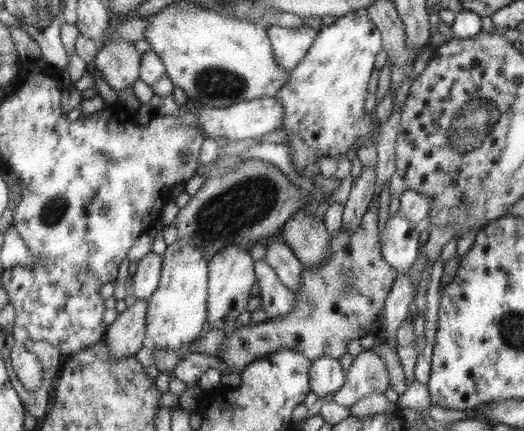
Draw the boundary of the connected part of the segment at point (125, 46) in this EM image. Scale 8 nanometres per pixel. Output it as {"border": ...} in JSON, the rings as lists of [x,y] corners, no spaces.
{"border":[[[120,40],[101,45],[94,58],[95,71],[110,85],[114,91],[136,84],[140,77],[141,57],[134,42]]]}

